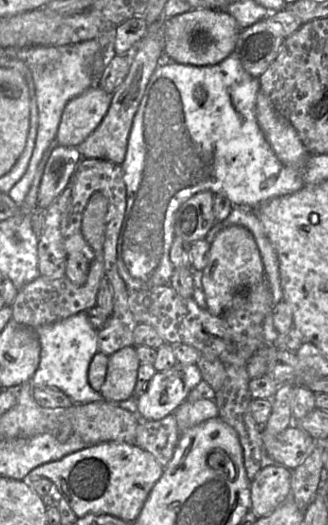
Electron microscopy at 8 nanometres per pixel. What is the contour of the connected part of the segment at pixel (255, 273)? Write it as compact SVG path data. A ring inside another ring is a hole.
M237 225L221 230L210 244L208 262L202 273L206 309L214 316L221 316L238 291L264 279L262 259L252 233Z

